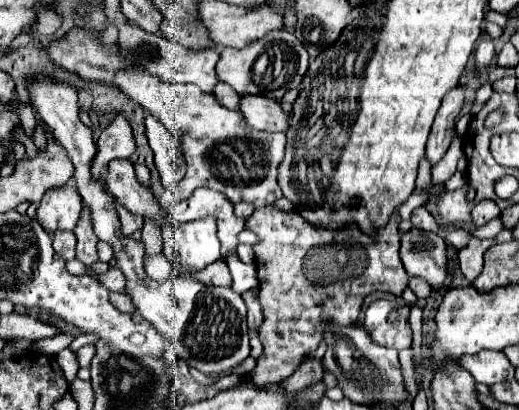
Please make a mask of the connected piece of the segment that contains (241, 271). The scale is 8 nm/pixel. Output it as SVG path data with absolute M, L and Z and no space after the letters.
M235 254L235 256L231 256L231 260L229 260L227 266L229 266L231 276L233 276L233 286L231 288L235 292L243 294L243 292L247 292L247 290L251 290L251 288L257 286L257 272L255 272L253 264L243 264L239 260L239 256Z

